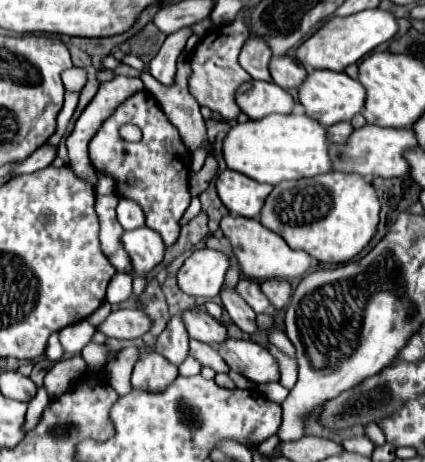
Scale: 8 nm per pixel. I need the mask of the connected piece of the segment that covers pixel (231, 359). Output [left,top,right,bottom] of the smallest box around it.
[217,338,279,384]

